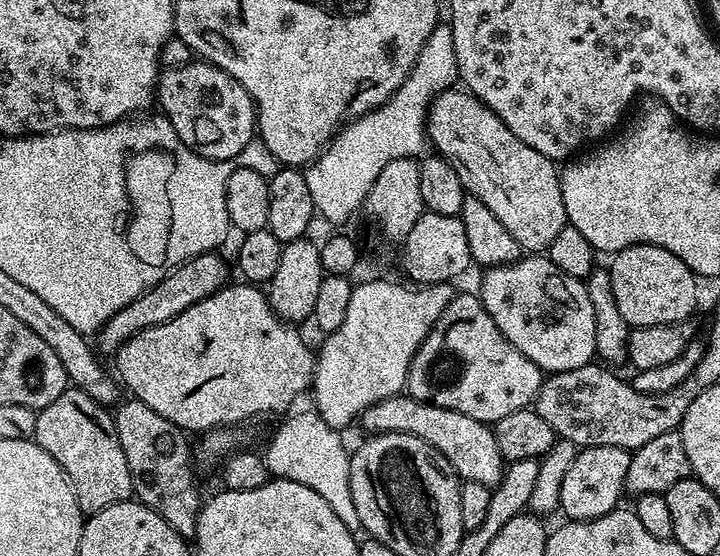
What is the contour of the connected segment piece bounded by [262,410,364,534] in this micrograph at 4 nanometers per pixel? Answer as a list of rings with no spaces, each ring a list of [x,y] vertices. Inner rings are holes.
[[[314,410],[295,412],[279,421],[281,424],[277,426],[276,433],[268,440],[268,449],[263,449],[264,464],[269,473],[281,480],[310,486],[310,490],[322,494],[322,498],[330,502],[334,514],[342,518],[346,530],[354,534],[363,533],[364,527],[358,518],[358,509],[354,506],[354,494],[350,494],[350,448],[344,445],[340,437],[343,435],[331,428]]]

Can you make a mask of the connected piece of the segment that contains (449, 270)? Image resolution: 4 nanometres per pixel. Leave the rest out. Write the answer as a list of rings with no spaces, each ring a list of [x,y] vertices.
[[[423,211],[410,232],[405,234],[402,245],[404,272],[416,286],[456,282],[467,268],[473,267],[470,245],[466,243],[466,226],[462,226],[459,216]]]

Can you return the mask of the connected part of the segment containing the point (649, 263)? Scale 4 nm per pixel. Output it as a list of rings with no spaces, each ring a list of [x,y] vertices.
[[[635,244],[615,253],[611,260],[610,271],[614,286],[614,299],[618,302],[618,311],[622,313],[622,318],[626,318],[626,322],[632,328],[679,324],[681,320],[687,320],[693,315],[691,312],[696,308],[697,277],[683,262],[674,258],[670,250],[662,250],[653,244]]]

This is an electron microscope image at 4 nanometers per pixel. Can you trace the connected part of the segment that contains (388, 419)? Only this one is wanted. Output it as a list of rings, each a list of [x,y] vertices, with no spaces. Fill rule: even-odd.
[[[407,394],[391,396],[370,406],[360,415],[358,424],[368,434],[405,432],[422,438],[427,444],[434,446],[438,454],[448,459],[461,481],[482,482],[482,486],[493,489],[506,467],[504,456],[498,450],[496,433],[489,425],[478,418],[470,418],[470,414],[458,414],[458,410],[446,410],[442,406],[427,404]]]

